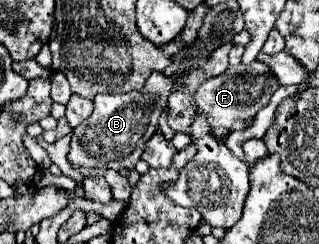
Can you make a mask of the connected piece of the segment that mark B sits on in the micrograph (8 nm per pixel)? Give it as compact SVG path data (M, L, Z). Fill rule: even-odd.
M186 66L178 70L174 78L166 76L164 72L152 72L148 76L148 82L144 84L144 90L140 92L98 94L94 98L92 116L76 130L72 130L72 142L68 154L70 164L86 168L112 168L112 170L134 168L144 152L146 142L158 130L158 120L162 110L168 106L168 96L178 88L182 72L188 70L192 68Z

